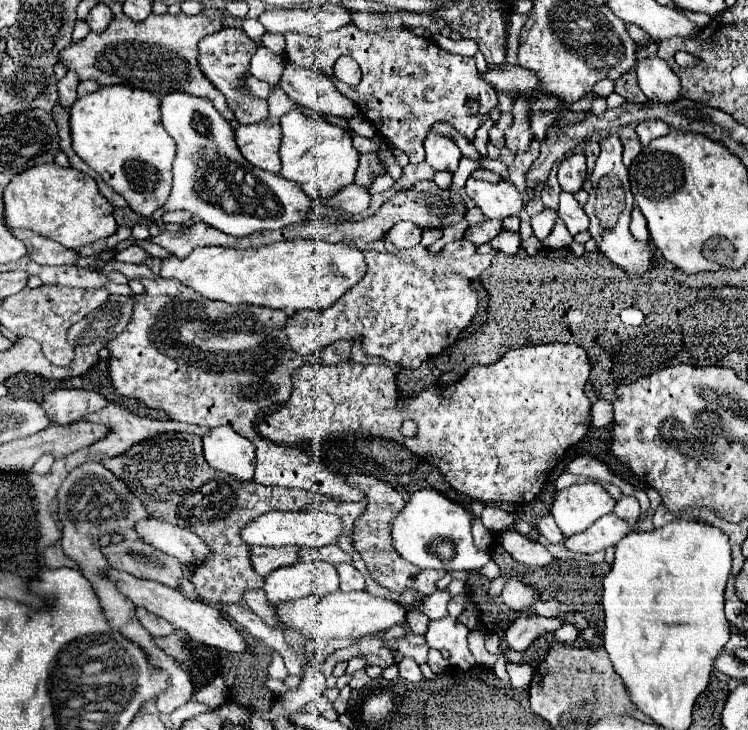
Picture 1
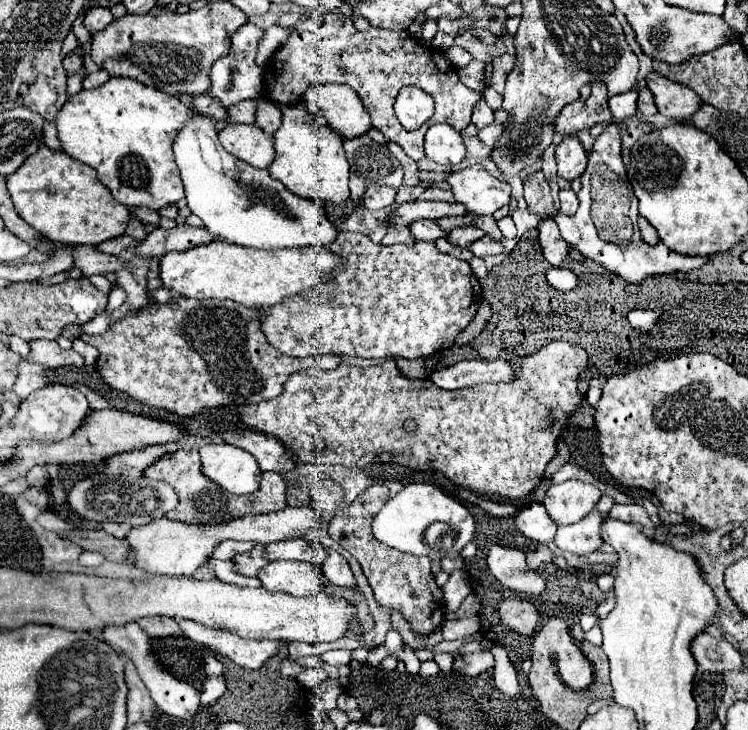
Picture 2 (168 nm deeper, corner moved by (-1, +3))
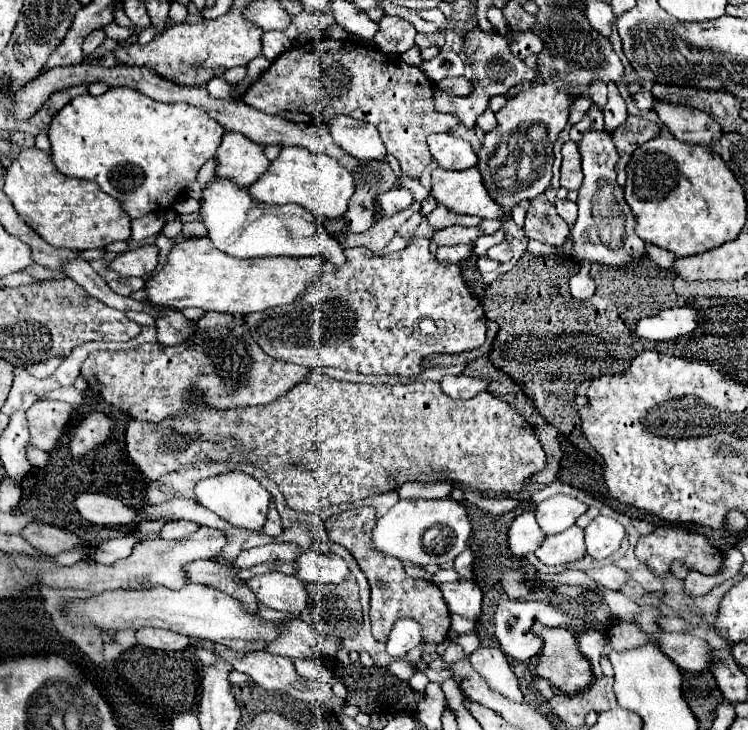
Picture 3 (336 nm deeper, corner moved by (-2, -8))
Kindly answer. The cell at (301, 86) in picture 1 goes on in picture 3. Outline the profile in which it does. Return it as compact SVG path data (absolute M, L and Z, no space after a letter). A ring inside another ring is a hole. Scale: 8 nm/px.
M338 115L328 123L328 129L332 139L360 161L382 161L388 155L376 127L364 121Z

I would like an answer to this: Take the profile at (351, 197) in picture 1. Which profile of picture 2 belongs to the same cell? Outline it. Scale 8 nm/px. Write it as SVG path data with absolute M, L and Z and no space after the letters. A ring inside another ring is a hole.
M371 186L363 194L363 208L379 210L379 208L391 206L393 200L395 200L395 188L389 188L389 186Z

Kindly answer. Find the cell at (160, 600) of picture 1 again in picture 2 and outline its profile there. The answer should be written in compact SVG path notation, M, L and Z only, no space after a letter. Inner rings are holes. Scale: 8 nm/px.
M175 618L175 622L189 640L207 646L249 670L259 670L281 644L279 640L247 640L243 636L235 636L235 632L227 632L225 628L207 628L205 624L193 620Z

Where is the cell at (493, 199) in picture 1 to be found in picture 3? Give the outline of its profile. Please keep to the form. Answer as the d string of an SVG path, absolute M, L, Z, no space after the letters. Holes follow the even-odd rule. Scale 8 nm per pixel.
M476 167L464 171L448 171L448 169L434 169L432 171L432 197L464 215L478 215L482 219L498 219L502 217L502 207L498 207L488 191L484 189L482 175Z

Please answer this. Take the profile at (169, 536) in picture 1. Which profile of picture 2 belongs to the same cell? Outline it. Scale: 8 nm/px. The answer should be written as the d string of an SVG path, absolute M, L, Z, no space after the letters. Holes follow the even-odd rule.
M223 540L219 542L213 552L211 552L211 558L217 558L217 560L233 560L237 554L243 554L247 550L251 550L255 546L255 542L237 542L237 540Z

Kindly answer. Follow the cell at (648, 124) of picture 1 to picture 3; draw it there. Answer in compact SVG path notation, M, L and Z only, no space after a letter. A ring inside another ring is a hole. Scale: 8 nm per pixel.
M640 89L638 93L634 93L634 95L630 95L630 97L636 101L636 107L642 109L642 111L652 109L652 105L654 105L654 97L652 97L652 93L650 93L648 89Z

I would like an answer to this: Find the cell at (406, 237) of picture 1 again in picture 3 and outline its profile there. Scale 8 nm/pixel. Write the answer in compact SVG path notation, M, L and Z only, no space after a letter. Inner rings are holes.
M452 225L452 227L446 227L446 229L436 231L436 235L432 239L438 245L458 245L458 243L474 243L480 235L484 235L484 231L480 227Z

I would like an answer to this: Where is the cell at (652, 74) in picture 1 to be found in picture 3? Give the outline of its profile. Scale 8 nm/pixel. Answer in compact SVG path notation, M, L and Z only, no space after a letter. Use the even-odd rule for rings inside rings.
M656 101L654 111L678 141L710 145L722 135L722 127L704 111L684 105L670 105L664 101Z

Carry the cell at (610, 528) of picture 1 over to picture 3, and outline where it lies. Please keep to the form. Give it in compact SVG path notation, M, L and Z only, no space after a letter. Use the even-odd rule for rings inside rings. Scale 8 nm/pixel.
M572 525L568 531L546 537L534 555L544 565L564 565L586 555L584 547L584 529Z

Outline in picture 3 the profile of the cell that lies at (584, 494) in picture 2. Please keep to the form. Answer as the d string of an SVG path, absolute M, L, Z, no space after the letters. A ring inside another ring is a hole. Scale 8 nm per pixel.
M554 495L546 501L542 501L534 515L536 515L536 521L540 525L540 529L544 531L544 535L556 535L568 527L574 525L574 521L586 511L588 507L570 497L570 495Z

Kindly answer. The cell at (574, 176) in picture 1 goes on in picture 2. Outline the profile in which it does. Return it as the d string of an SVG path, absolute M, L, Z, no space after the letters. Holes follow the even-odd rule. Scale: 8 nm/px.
M567 136L555 150L557 158L557 172L567 182L573 182L575 178L581 178L587 166L587 152L583 144L577 140L577 136Z

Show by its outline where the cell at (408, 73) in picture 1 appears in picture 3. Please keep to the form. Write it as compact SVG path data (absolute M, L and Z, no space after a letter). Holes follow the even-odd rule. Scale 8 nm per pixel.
M322 39L316 43L306 43L300 47L292 47L284 55L280 55L270 69L266 69L242 95L242 101L250 107L256 107L270 115L280 115L292 121L326 125L336 115L348 115L378 127L382 141L390 155L394 155L402 167L402 173L418 179L420 173L428 167L432 155L426 145L426 137L430 133L448 133L460 121L454 115L438 113L434 109L434 83L412 65L406 65L400 55L388 55L380 49L354 41L340 39Z

